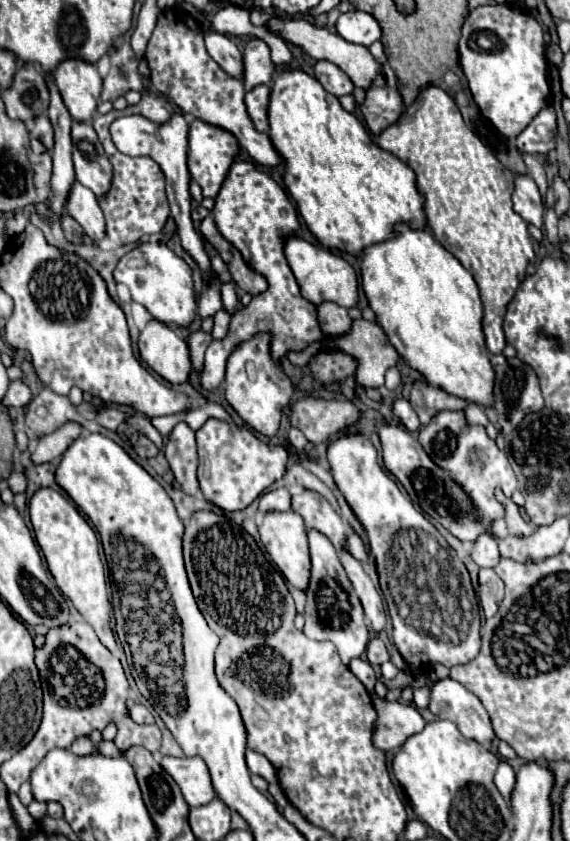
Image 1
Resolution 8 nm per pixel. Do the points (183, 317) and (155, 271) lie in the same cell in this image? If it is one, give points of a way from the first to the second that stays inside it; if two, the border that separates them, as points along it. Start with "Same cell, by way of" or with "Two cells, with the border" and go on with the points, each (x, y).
Same cell, by way of (180, 316)

